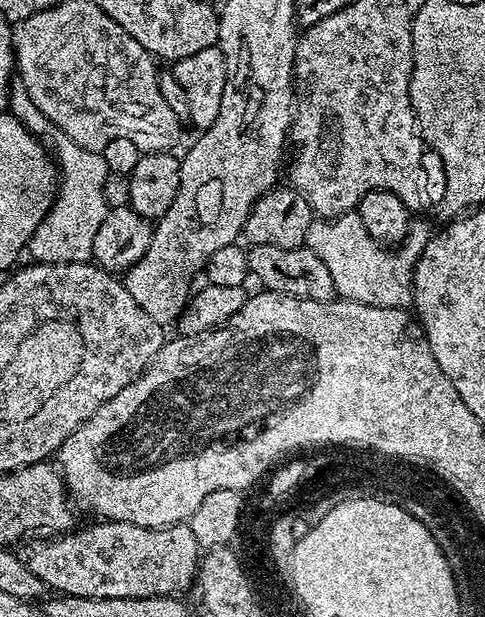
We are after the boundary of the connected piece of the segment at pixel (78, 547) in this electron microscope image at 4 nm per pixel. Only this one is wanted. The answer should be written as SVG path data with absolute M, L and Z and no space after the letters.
M92 521L89 527L77 526L67 533L57 534L56 539L40 539L37 543L32 543L28 547L28 552L23 552L22 558L28 564L30 573L38 577L45 585L45 588L62 595L77 595L84 598L112 598L112 597L130 597L130 598L150 598L152 596L175 596L177 593L184 593L188 586L193 586L194 580L198 575L198 564L202 558L201 548L198 546L191 526L173 525L171 527L139 527L133 523L113 523L111 521Z

